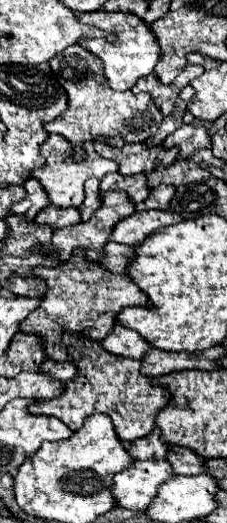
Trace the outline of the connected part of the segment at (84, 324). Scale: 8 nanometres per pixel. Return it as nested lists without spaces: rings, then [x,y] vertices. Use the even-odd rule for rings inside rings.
[[[82,249],[74,251],[74,255],[58,267],[34,269],[34,275],[46,279],[48,291],[42,297],[40,307],[22,321],[20,331],[36,333],[46,339],[46,353],[54,361],[68,361],[66,347],[62,345],[62,333],[66,329],[84,331],[88,337],[102,341],[116,323],[116,315],[122,307],[150,307],[150,299],[142,293],[142,289],[138,289],[138,285],[134,285],[130,275],[116,275],[102,269],[102,265],[88,261]]]

